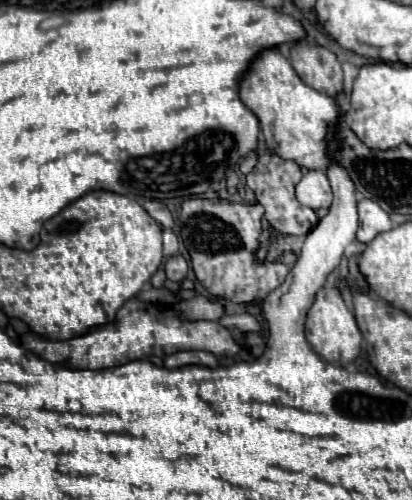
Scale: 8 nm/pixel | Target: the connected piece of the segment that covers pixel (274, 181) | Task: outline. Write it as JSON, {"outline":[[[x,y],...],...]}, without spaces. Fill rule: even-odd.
{"outline":[[[274,153],[260,155],[256,167],[246,177],[246,185],[254,191],[256,201],[262,203],[264,209],[266,209],[264,217],[268,219],[268,223],[278,233],[284,233],[284,235],[306,235],[318,223],[318,217],[316,217],[314,209],[300,205],[296,195],[294,195],[294,187],[296,187],[296,183],[300,179],[302,179],[302,169],[294,161],[286,161],[286,159],[282,159],[282,157],[274,155]]]}

